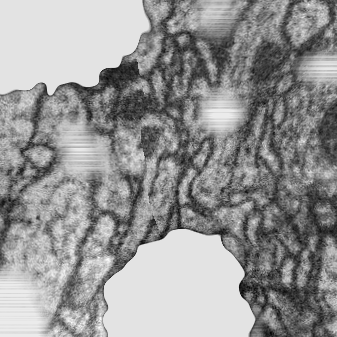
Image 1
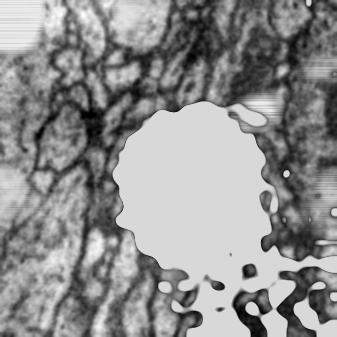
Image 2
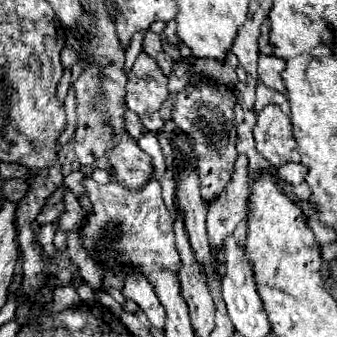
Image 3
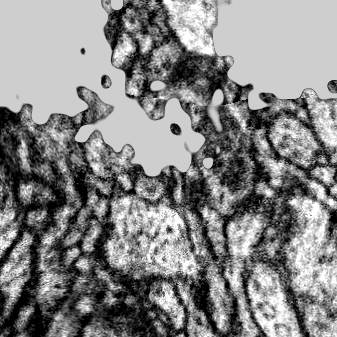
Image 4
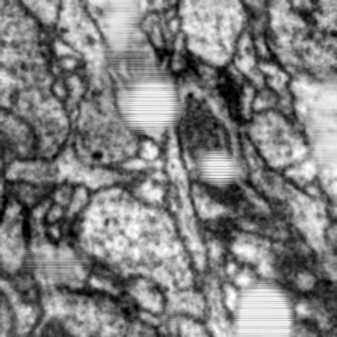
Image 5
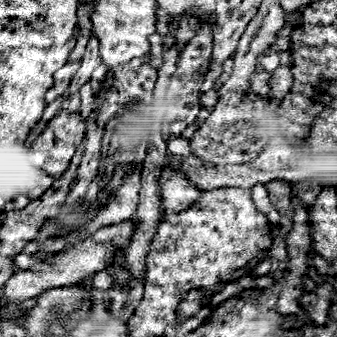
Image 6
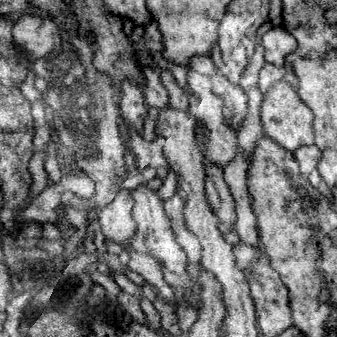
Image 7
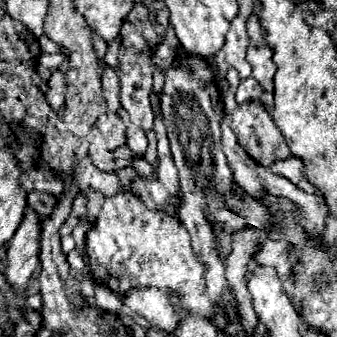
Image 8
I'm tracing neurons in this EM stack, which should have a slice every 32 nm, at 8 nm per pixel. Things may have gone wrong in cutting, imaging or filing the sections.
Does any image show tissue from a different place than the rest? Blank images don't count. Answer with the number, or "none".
none

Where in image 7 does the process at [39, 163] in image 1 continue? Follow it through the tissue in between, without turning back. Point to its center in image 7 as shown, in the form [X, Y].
[307, 157]

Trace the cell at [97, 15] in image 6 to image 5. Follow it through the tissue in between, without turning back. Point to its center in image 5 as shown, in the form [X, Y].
[212, 14]

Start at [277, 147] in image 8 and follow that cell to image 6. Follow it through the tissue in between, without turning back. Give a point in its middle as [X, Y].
[56, 144]

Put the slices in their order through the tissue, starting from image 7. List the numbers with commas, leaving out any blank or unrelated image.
7, 2, 1, 3, 4, 8, 5, 6

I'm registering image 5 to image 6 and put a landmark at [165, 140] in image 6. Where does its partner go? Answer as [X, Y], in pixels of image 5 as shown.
[164, 148]

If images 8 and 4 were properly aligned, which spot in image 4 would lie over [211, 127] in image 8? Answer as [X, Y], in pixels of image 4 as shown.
[244, 139]

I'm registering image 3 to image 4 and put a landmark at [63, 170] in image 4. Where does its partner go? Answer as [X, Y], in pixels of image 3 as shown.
[51, 158]

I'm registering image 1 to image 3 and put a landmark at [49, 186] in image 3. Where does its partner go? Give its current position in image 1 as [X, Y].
[286, 210]

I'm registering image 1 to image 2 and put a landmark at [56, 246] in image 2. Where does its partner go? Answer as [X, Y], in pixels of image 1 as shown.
[61, 218]

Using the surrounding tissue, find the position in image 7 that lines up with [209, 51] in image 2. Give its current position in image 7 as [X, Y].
[120, 70]

